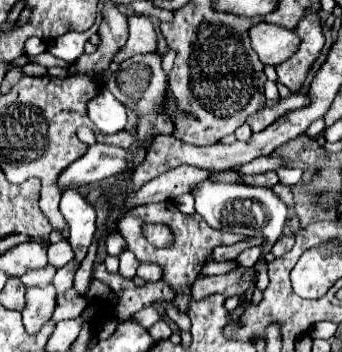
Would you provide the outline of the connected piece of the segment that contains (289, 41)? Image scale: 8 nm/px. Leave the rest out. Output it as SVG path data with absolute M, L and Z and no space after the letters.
M259 22L249 28L249 40L251 48L259 54L259 60L263 64L281 64L281 60L287 60L297 50L297 36L293 30Z

